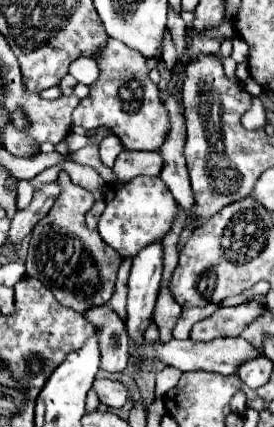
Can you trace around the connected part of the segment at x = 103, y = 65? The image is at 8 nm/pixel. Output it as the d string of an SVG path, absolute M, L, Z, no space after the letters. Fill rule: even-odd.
M107 38L107 44L91 58L99 66L99 76L89 86L89 96L79 100L73 110L73 124L87 130L97 126L113 128L125 150L159 150L169 132L169 120L167 110L159 104L159 88L149 78L149 60L115 38Z

